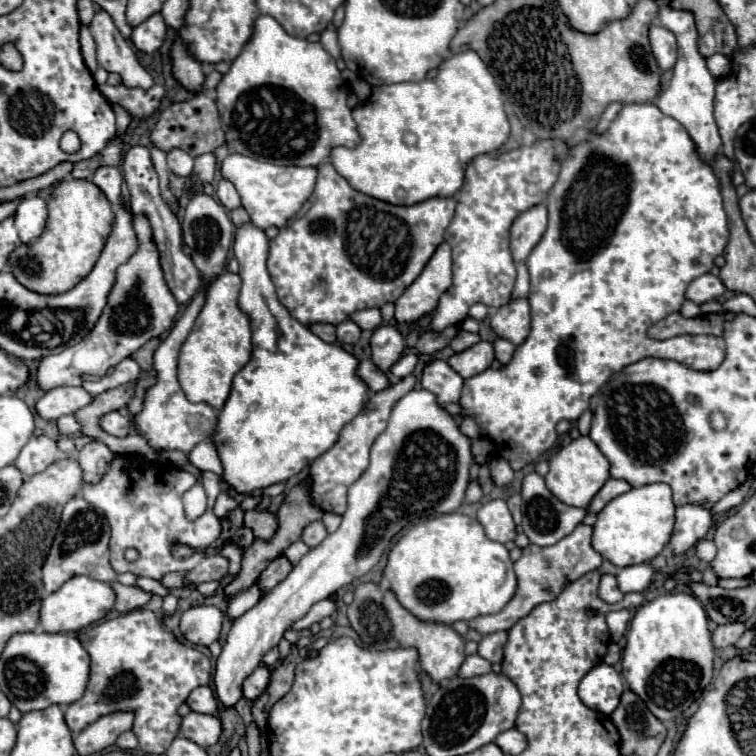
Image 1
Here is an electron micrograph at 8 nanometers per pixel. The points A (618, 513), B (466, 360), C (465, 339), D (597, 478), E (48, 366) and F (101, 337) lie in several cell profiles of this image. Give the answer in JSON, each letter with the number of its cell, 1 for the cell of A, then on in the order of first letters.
{"A":1,"B":2,"C":3,"D":4,"E":5,"F":5}

